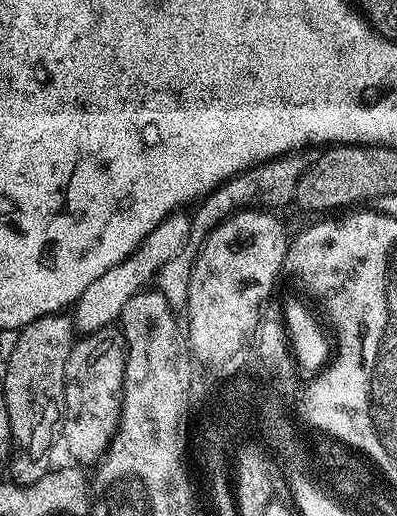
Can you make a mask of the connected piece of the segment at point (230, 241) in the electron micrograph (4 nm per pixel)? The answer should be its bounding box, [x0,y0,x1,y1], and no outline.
[187,210,291,360]

